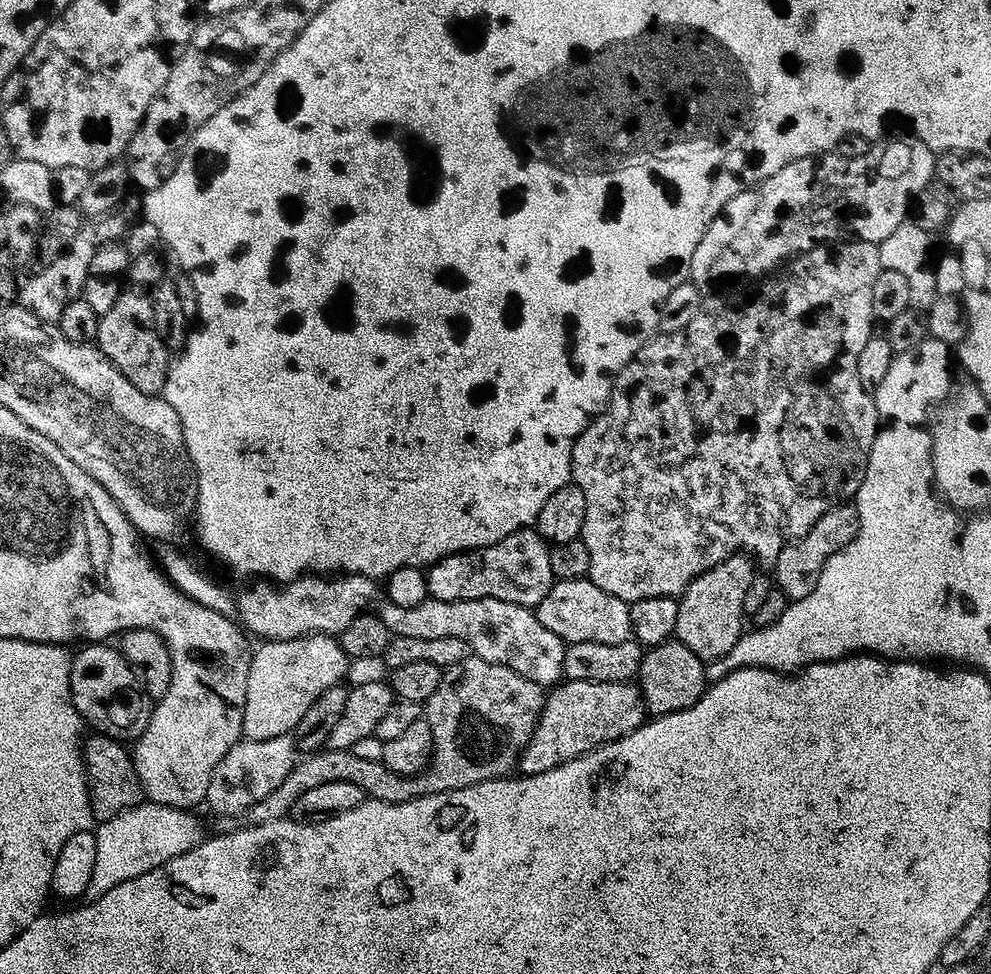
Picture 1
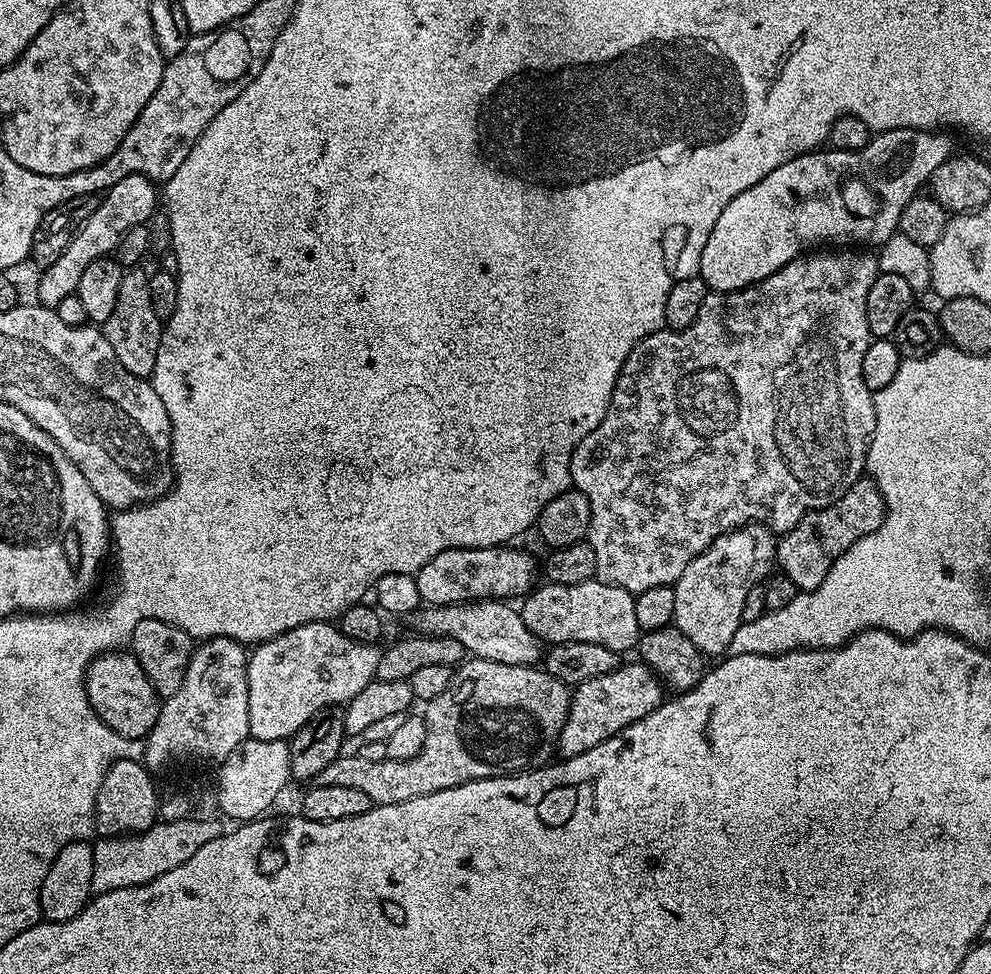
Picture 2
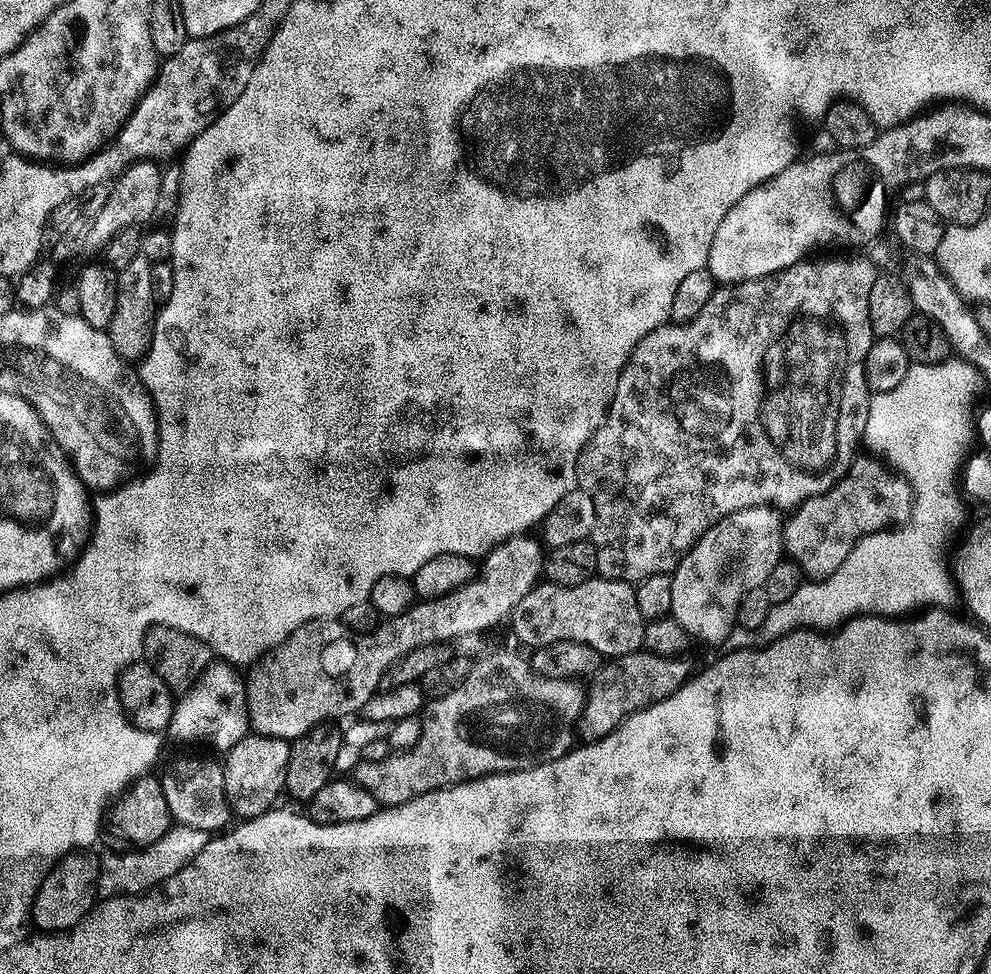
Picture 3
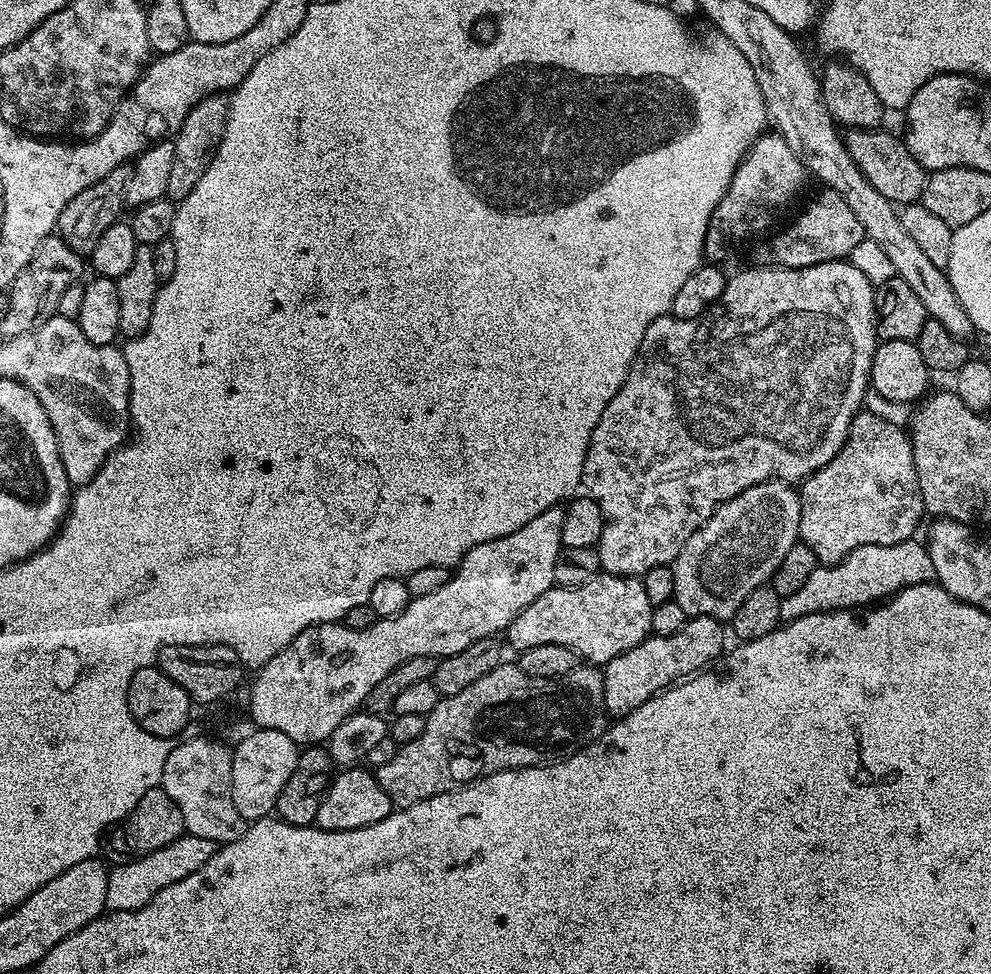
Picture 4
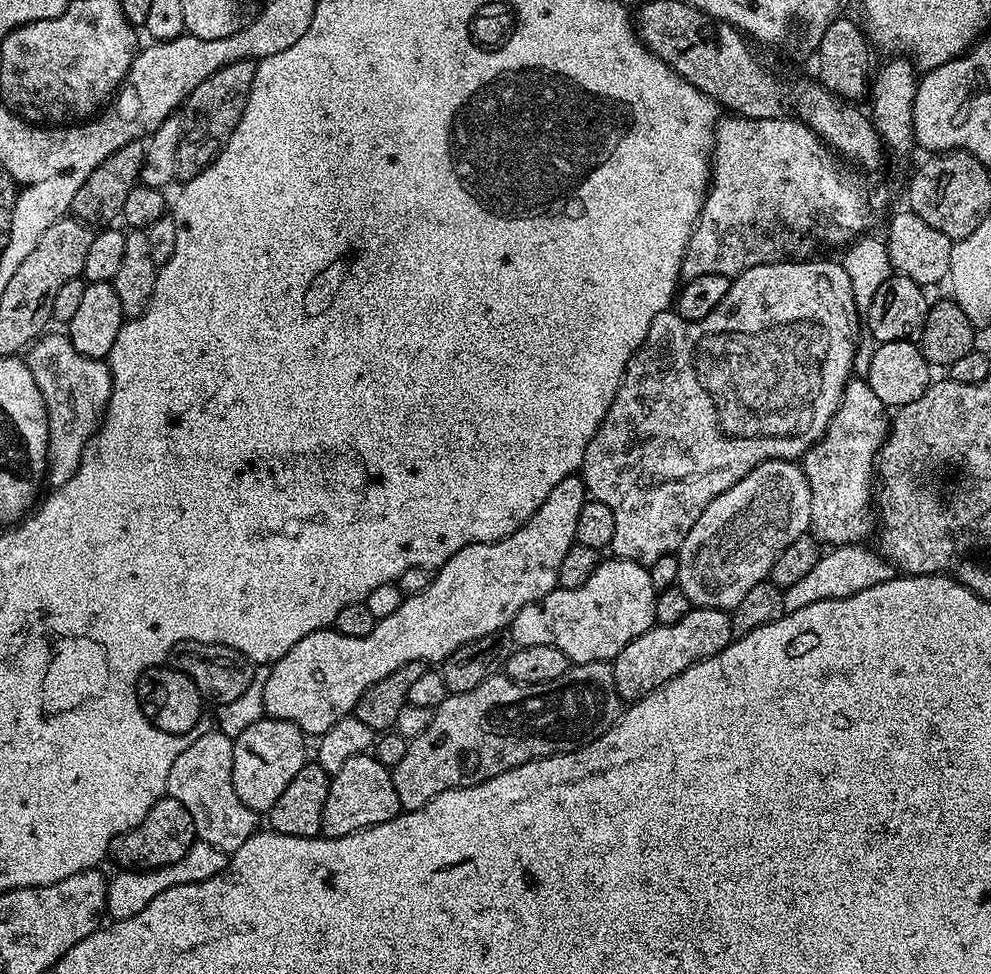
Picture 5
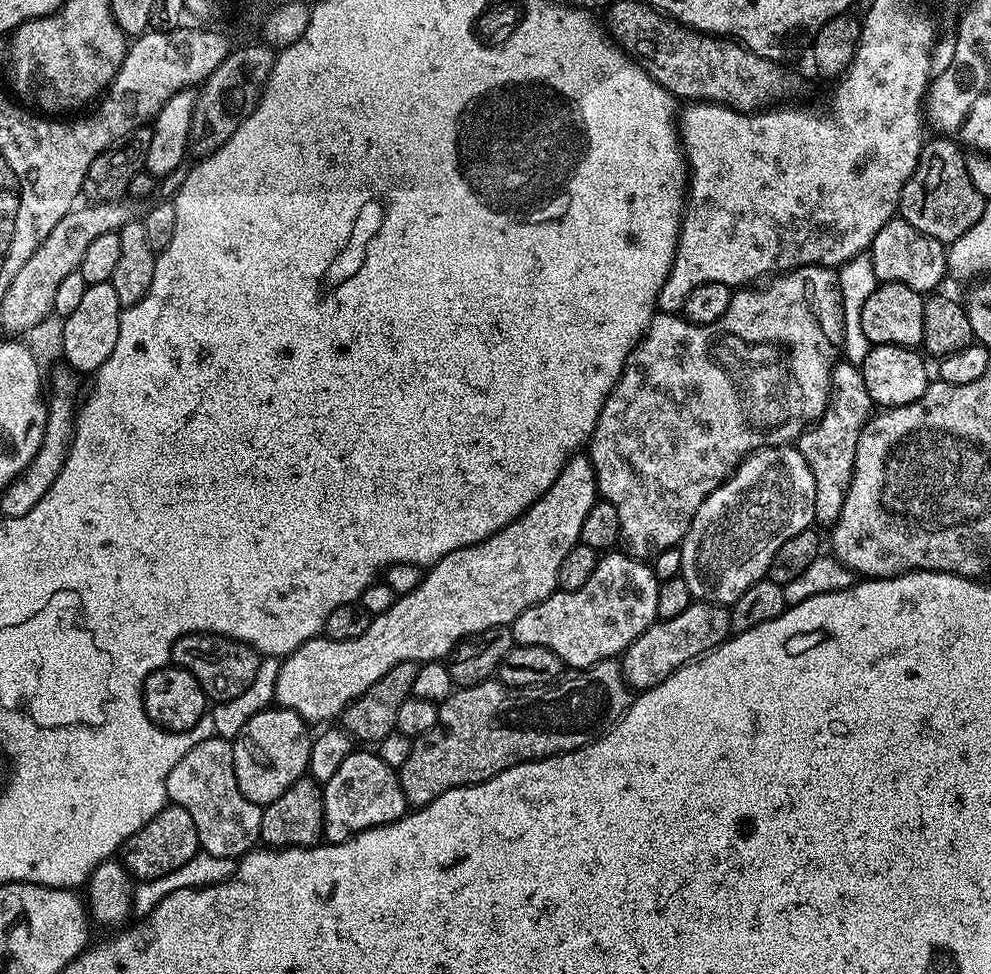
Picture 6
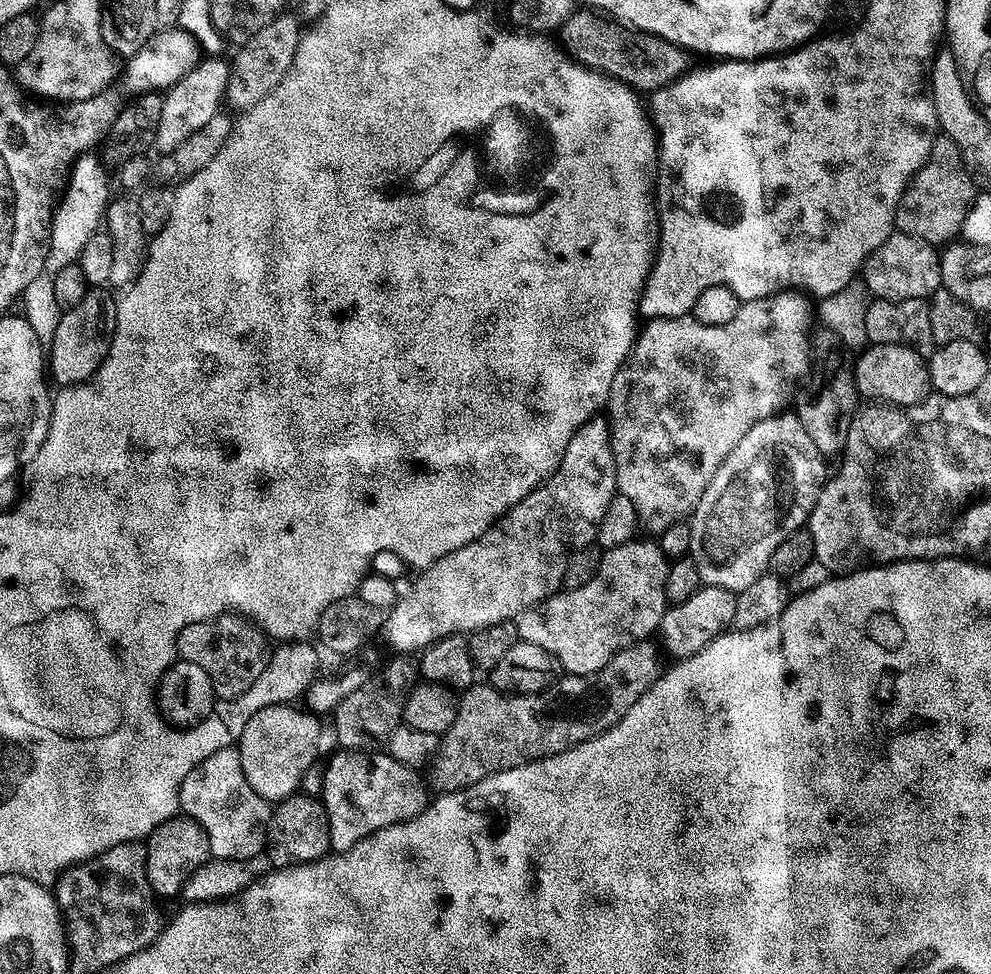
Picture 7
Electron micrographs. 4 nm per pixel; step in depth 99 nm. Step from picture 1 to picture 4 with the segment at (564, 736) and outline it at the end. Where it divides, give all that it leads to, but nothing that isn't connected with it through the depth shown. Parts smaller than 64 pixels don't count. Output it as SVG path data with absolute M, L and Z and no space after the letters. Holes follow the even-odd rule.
M694 616L684 623L682 630L669 636L649 634L642 642L638 642L638 646L618 654L618 658L610 658L610 662L603 665L602 668L605 712L612 718L630 714L634 710L638 710L638 706L642 706L642 702L650 702L650 698L654 698L659 692L664 692L666 689L695 676L697 672L705 671L709 666L715 665L726 652L724 632L726 636L726 628L721 621L709 616Z

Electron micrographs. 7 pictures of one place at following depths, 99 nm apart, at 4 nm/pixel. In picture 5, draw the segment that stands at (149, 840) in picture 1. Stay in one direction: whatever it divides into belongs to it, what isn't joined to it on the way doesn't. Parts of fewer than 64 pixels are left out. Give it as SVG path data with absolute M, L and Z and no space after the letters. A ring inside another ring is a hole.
M197 840L190 846L190 850L186 850L186 854L182 858L178 858L178 862L174 862L170 866L162 866L149 872L117 871L117 876L113 875L108 881L107 915L112 920L134 918L134 914L138 914L138 910L146 910L146 906L150 906L150 902L154 902L154 898L158 898L158 894L162 894L162 890L170 890L170 886L182 886L183 884L202 882L206 878L214 878L214 874L218 874L227 866L228 857L229 853Z

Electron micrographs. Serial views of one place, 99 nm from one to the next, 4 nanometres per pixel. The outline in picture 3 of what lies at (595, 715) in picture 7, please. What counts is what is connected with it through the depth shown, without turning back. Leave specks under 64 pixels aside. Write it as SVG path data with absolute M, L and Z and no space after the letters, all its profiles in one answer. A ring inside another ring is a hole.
M496 652L493 656L484 656L479 661L473 663L470 674L466 674L466 678L454 690L450 690L450 694L439 698L432 698L427 701L426 707L422 713L420 725L422 726L422 738L418 738L418 742L409 752L398 752L388 757L382 762L366 762L360 760L357 768L350 772L350 778L358 786L362 786L362 790L370 790L370 794L374 794L377 805L393 808L399 804L410 802L414 798L418 798L427 792L433 792L439 788L449 788L455 784L464 784L468 780L476 780L480 776L493 776L496 772L521 772L527 768L537 768L551 760L557 760L565 756L573 747L572 732L577 731L580 723L580 716L584 713L584 698L586 695L583 687L575 680L559 680L558 678L542 678L542 674L538 674L532 669L531 663L527 659L524 660L516 652Z

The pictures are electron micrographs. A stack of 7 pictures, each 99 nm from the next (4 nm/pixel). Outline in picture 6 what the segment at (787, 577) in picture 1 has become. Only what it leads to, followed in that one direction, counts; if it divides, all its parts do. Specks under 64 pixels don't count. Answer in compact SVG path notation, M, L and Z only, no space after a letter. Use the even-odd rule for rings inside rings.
M845 358L833 363L828 404L815 423L805 427L798 437L800 453L804 455L814 474L816 520L824 523L825 526L831 525L836 515L840 513L844 491L848 488L848 481L852 477L856 442L860 437L860 431L868 423L873 408L872 399L866 390L859 367Z

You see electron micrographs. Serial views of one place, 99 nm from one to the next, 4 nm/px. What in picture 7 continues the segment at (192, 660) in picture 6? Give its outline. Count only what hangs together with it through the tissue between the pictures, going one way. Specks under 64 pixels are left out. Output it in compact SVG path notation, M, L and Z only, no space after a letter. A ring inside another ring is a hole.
M225 614L182 629L176 635L176 655L186 662L194 662L194 666L198 666L206 678L210 678L212 695L217 701L233 700L246 694L250 685L261 676L262 670L266 670L270 640L251 623L242 623L239 617ZM239 624L242 626L240 632L237 632L234 628Z

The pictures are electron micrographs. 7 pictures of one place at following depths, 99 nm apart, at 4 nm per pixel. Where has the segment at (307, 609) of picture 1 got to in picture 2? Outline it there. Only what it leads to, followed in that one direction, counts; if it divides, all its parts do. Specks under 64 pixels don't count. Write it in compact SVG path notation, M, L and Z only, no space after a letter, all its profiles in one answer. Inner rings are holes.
M477 600L450 606L421 606L406 617L413 633L421 636L449 636L462 642L465 653L490 662L506 662L510 666L532 666L541 659L542 642L526 626L519 611L508 602Z

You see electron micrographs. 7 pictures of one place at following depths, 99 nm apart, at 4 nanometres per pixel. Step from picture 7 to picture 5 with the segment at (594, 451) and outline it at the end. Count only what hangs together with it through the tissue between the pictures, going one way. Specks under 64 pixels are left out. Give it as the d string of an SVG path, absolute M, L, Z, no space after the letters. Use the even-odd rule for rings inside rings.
M579 475L562 478L562 482L558 482L558 486L550 490L539 510L522 527L514 530L514 534L501 540L471 544L458 550L458 554L454 554L445 564L435 569L426 590L405 598L402 606L398 606L398 610L394 610L390 618L382 618L376 622L374 630L370 630L366 638L346 638L335 630L312 632L302 638L302 642L295 644L282 659L268 668L264 691L265 713L273 720L285 720L298 726L309 737L318 738L326 730L330 730L334 722L349 715L355 709L358 698L370 686L374 686L378 678L394 674L398 666L406 666L406 662L415 660L442 662L463 644L474 642L491 632L507 629L518 610L522 610L522 606L530 606L530 602L541 600L547 592L557 587L558 566L562 566L566 550L570 550L576 543L578 513L582 510L585 499L586 489Z

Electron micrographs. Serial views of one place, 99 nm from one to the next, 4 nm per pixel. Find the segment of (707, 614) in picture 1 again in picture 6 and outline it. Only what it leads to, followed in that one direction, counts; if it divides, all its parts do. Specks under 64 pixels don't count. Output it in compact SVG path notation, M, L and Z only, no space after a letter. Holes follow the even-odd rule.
M769 446L744 457L736 471L698 506L690 530L678 545L682 554L679 576L690 586L693 601L731 606L754 586L754 582L765 579L774 554L778 554L778 546L782 546L786 538L794 538L794 534L802 534L802 530L813 527L815 493L814 474L799 447Z

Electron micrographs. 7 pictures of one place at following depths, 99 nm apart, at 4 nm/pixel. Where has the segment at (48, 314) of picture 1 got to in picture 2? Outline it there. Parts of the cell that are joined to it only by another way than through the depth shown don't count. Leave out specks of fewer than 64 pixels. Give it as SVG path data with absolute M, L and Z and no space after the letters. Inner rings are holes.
M130 174L124 176L122 182L114 182L114 186L110 186L107 192L100 196L100 204L92 209L88 217L77 227L70 246L62 250L62 258L58 258L58 262L39 273L39 303L45 308L55 308L58 302L62 302L62 298L73 295L90 262L94 262L99 256L112 256L120 236L126 234L126 230L139 224L148 224L157 212L158 188L147 176Z

